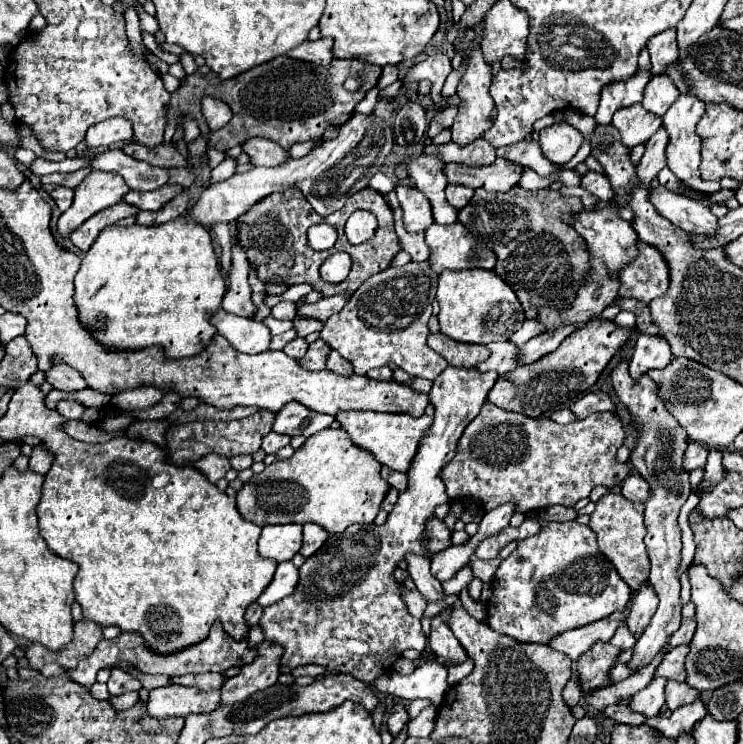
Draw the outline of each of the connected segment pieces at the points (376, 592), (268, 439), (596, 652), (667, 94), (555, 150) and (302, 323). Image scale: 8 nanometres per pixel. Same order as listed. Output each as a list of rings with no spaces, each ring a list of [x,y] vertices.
[[[447,366],[445,372],[433,382],[429,392],[431,404],[435,406],[435,422],[429,428],[429,434],[423,438],[411,468],[409,488],[399,496],[393,512],[385,520],[385,524],[353,524],[345,532],[329,536],[327,542],[317,550],[313,556],[305,560],[299,568],[299,582],[297,590],[285,596],[281,602],[267,606],[259,626],[265,634],[267,642],[279,644],[283,648],[281,664],[287,668],[295,668],[301,664],[321,664],[331,672],[351,674],[365,684],[373,684],[381,674],[387,674],[389,668],[401,658],[401,654],[409,648],[423,650],[425,648],[425,634],[421,630],[421,622],[413,618],[401,598],[401,584],[395,580],[393,572],[399,568],[399,562],[405,560],[409,554],[427,556],[429,552],[429,536],[425,536],[425,526],[429,518],[433,518],[435,508],[439,504],[449,502],[445,494],[445,484],[439,476],[439,470],[455,456],[457,440],[461,438],[465,426],[479,414],[489,390],[493,388],[499,374],[495,370],[479,372],[477,368],[455,368]]]
[[[269,432],[269,434],[263,438],[261,448],[263,448],[265,454],[275,454],[275,452],[281,450],[283,446],[287,446],[289,442],[291,442],[289,436],[285,436],[285,434],[277,434],[277,432]]]
[[[597,644],[577,660],[577,678],[583,686],[583,692],[609,684],[609,670],[613,668],[619,652],[621,650],[613,648],[611,644]]]
[[[659,74],[659,76],[653,76],[649,80],[649,84],[645,86],[641,104],[651,114],[663,116],[667,112],[667,108],[675,102],[677,96],[679,96],[677,86],[673,86],[673,82],[669,82],[669,78],[665,78],[665,74]]]
[[[565,122],[553,124],[545,130],[541,130],[541,138],[539,138],[543,156],[547,160],[551,160],[553,164],[569,162],[577,154],[581,142],[583,142],[583,136],[579,134],[579,130]]]
[[[297,316],[293,324],[295,324],[295,330],[301,338],[305,338],[311,332],[319,332],[321,326],[323,326],[323,322],[317,320],[317,318],[301,318],[301,316]]]

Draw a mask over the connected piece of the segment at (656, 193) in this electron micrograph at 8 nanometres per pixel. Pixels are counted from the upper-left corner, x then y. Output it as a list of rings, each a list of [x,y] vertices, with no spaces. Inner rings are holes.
[[[663,186],[651,190],[649,198],[657,212],[669,218],[675,226],[701,236],[717,234],[717,218],[707,206],[693,202],[683,194],[675,194]]]

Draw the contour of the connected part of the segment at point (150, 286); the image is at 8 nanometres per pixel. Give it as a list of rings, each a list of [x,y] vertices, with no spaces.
[[[175,218],[161,226],[109,226],[85,254],[75,276],[75,306],[81,326],[109,350],[141,350],[161,346],[165,358],[191,358],[209,346],[217,334],[209,318],[221,308],[225,280],[219,272],[209,230]]]

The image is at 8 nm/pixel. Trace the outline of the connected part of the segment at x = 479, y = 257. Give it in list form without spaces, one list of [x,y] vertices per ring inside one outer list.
[[[459,222],[441,226],[431,224],[425,230],[425,242],[431,250],[429,266],[439,274],[441,270],[461,270],[461,268],[485,268],[495,266],[495,254],[485,244],[477,242],[465,226]]]

